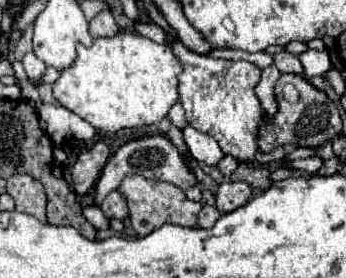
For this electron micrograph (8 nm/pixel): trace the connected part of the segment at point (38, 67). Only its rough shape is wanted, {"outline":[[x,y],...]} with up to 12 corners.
{"outline":[[35,53],[23,57],[23,67],[29,79],[41,81],[47,69]]}

